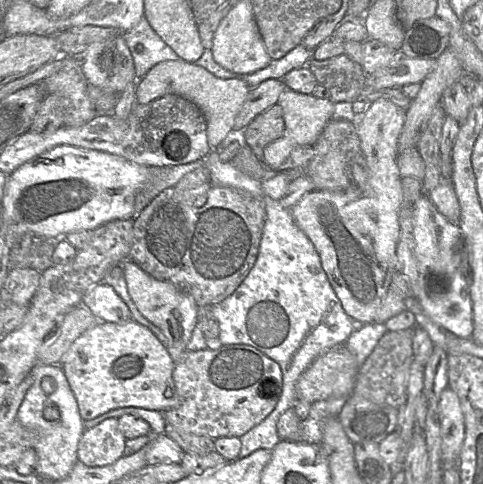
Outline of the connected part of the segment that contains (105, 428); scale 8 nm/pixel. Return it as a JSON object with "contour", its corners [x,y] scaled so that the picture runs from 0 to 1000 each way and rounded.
{"contour":[[[222,864],[172,890],[161,915],[159,950],[184,965],[230,959],[255,942],[259,911],[244,864]]]}

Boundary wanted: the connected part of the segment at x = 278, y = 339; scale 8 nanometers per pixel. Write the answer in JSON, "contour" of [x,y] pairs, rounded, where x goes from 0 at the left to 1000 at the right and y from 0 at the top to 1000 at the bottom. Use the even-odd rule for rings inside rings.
{"contour":[[[547,405],[545,411],[551,452],[530,539],[489,599],[439,634],[439,647],[453,671],[451,696],[462,713],[518,713],[573,748],[584,769],[582,818],[563,851],[497,903],[495,946],[532,928],[567,926],[580,911],[573,870],[584,853],[609,843],[615,833],[611,795],[623,773],[658,736],[700,713],[716,711],[737,678],[737,665],[716,649],[694,607],[648,502],[613,463],[600,432],[584,428],[561,407]]]}

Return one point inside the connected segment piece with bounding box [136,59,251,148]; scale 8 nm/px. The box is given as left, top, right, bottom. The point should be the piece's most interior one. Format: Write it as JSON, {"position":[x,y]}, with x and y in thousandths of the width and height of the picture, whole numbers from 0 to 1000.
{"position":[455,207]}

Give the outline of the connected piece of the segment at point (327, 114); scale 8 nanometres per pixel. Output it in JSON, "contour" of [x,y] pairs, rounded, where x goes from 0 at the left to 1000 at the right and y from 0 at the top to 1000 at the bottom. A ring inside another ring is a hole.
{"contour":[[[592,182],[582,192],[573,215],[584,223],[590,269],[580,285],[555,298],[547,308],[549,341],[559,347],[586,337],[609,306],[631,300],[648,302],[675,256],[685,248],[694,213],[681,205],[656,202],[646,194],[619,192]]]}

